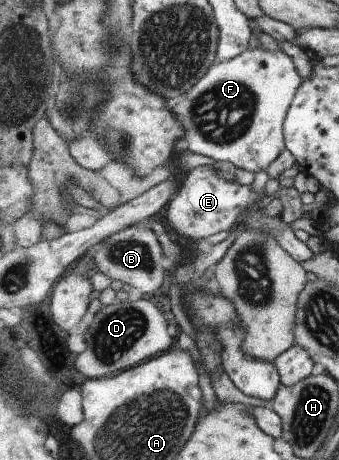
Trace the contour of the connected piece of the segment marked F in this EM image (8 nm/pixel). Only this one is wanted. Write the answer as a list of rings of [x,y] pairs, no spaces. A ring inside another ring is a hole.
[[[250,47],[243,55],[232,60],[214,63],[198,86],[194,86],[194,90],[190,90],[190,94],[186,94],[186,98],[172,108],[187,130],[183,140],[187,142],[188,151],[217,161],[231,162],[251,173],[266,170],[287,149],[285,120],[304,81],[293,58],[282,50],[267,51],[262,47]]]

